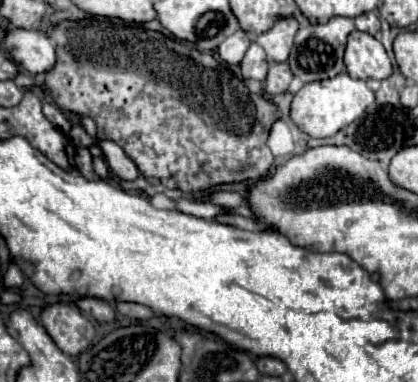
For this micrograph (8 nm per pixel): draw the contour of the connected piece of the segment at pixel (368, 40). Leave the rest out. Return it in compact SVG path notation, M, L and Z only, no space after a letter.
M352 31L346 45L344 65L354 79L386 79L392 73L392 63L382 47L372 35L362 31Z

